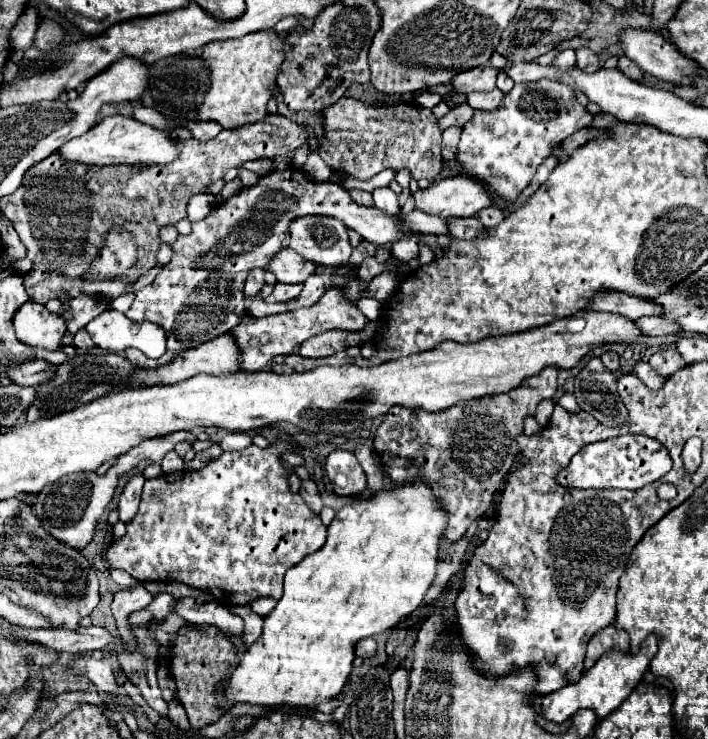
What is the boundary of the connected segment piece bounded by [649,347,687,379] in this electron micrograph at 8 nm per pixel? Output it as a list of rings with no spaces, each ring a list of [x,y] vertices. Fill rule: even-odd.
[[[669,347],[669,349],[663,349],[663,351],[655,353],[655,355],[651,355],[649,365],[659,375],[663,375],[667,379],[667,375],[673,375],[673,371],[679,371],[679,367],[683,367],[687,363],[681,359],[681,355],[679,355],[679,351],[675,347]]]

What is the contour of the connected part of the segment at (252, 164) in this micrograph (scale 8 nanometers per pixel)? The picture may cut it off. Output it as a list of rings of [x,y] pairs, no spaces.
[[[258,159],[245,162],[242,168],[265,175],[272,170],[272,161],[269,159]]]

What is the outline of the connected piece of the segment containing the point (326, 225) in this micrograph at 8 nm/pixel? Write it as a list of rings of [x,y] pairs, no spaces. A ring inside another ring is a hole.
[[[301,217],[289,227],[291,247],[323,267],[347,265],[351,245],[347,227],[329,217]]]

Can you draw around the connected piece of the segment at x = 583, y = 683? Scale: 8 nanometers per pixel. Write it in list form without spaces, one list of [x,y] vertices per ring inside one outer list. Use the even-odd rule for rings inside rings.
[[[649,635],[643,641],[643,645],[641,645],[641,649],[639,649],[637,655],[621,653],[621,651],[609,651],[589,671],[585,671],[577,683],[565,685],[563,689],[559,689],[555,693],[545,695],[541,699],[541,715],[547,721],[553,721],[553,723],[567,721],[579,709],[591,709],[591,711],[595,711],[597,719],[609,717],[631,695],[633,687],[637,687],[637,683],[641,681],[643,673],[647,671],[651,659],[655,657],[655,653],[657,653],[657,637],[655,635]]]

